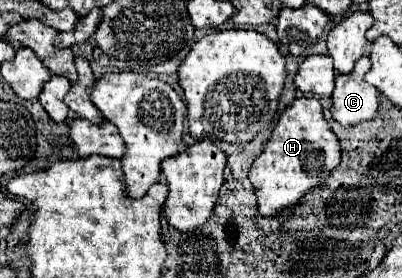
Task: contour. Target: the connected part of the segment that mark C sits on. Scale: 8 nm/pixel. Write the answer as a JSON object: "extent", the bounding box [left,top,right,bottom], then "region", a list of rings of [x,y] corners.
{"extent":[333,57,379,127],"region":[[[363,57],[355,63],[351,75],[337,75],[335,77],[335,91],[333,91],[333,119],[343,127],[353,127],[365,121],[371,121],[377,115],[379,107],[379,91],[377,87],[369,85],[363,75],[369,71],[371,61]]]}

